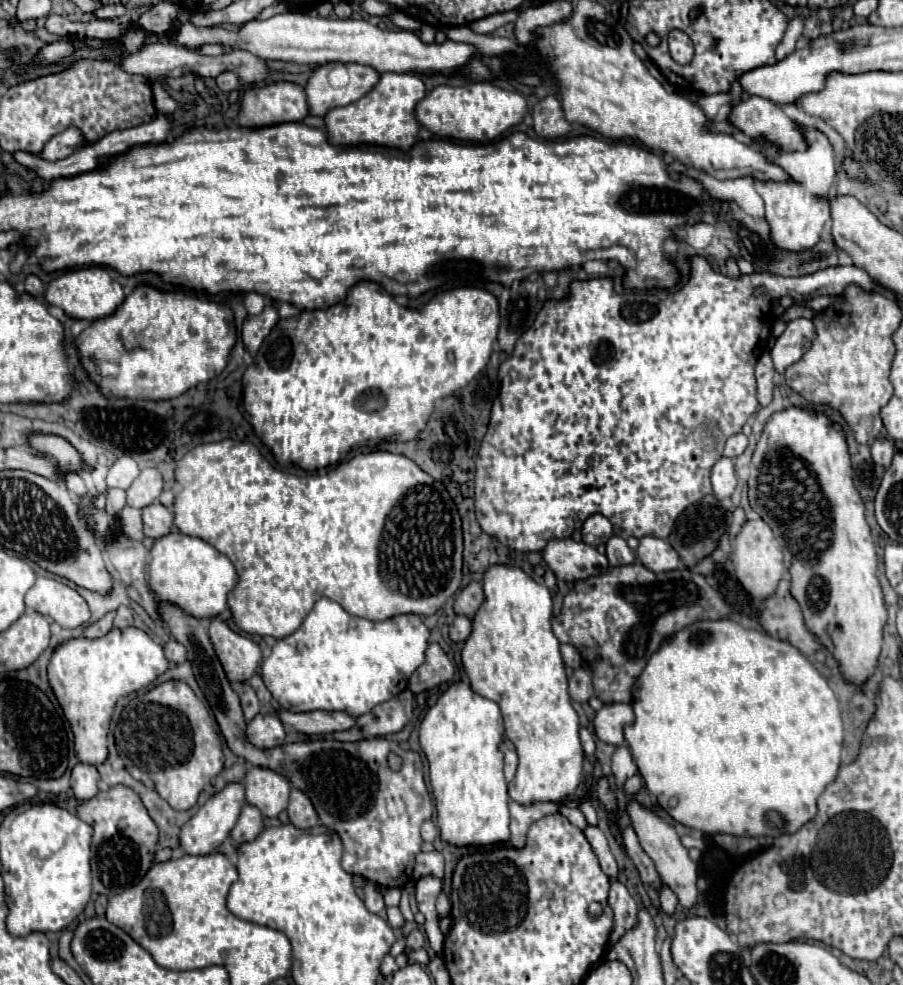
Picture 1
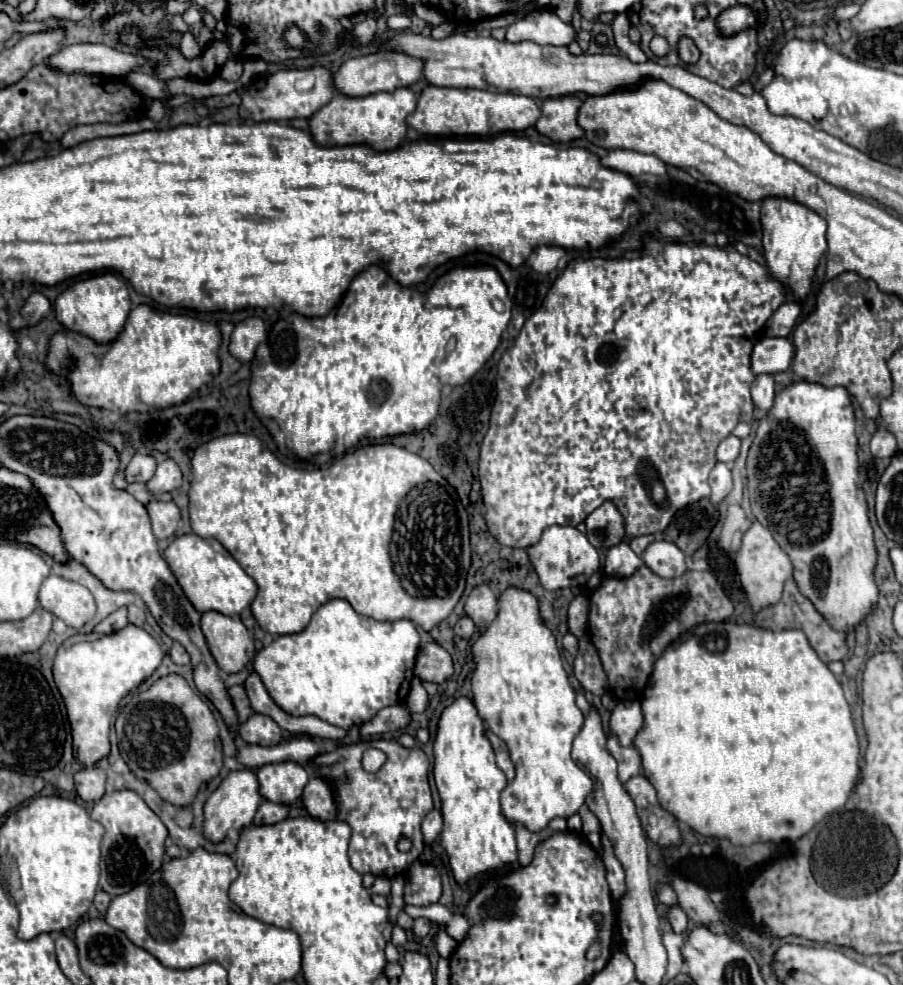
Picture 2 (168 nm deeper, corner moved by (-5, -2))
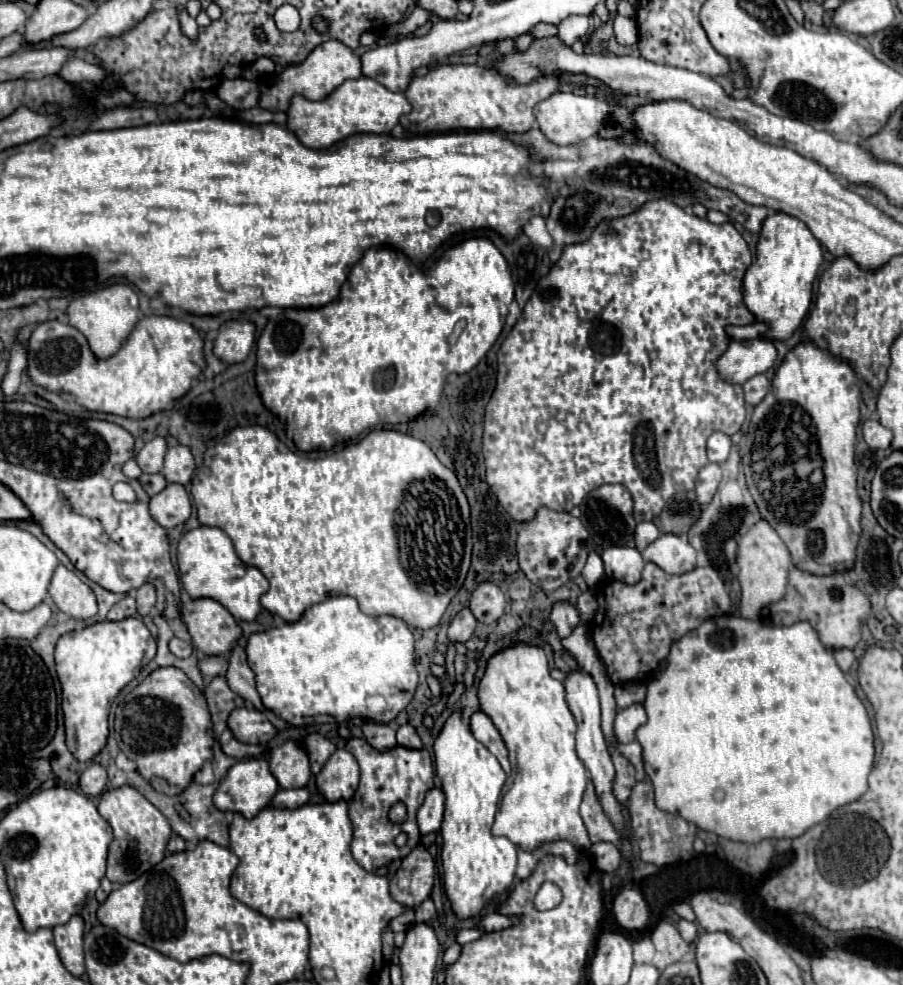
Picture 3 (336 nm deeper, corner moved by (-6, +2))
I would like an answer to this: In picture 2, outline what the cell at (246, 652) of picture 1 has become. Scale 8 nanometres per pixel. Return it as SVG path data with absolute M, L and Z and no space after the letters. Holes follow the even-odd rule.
M204 612L202 630L214 660L226 674L236 674L254 660L254 638L240 618L230 618L220 612Z

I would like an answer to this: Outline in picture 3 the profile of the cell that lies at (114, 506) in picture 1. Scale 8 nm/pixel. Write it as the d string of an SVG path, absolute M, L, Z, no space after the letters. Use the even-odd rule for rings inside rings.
M157 472L157 474L141 474L141 476L139 476L139 482L143 484L143 488L145 488L145 492L147 492L149 496L159 494L159 492L167 486L165 476L163 476L161 472Z

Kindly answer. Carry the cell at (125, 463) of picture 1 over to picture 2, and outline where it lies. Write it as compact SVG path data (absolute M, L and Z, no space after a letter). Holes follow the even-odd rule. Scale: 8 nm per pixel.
M134 454L130 464L124 470L124 476L128 482L148 482L156 470L154 456L148 454Z

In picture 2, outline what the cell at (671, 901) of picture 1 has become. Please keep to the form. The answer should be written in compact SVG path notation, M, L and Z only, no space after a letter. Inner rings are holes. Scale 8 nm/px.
M674 904L674 906L668 908L668 922L670 922L674 932L682 934L686 930L686 926L688 926L688 916L684 914L684 910L678 904Z

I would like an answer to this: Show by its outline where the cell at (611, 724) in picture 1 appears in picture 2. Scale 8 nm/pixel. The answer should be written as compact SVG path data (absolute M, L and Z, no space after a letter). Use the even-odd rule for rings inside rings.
M620 702L610 714L610 730L620 740L622 746L632 746L634 736L642 728L644 718L640 712L640 702Z

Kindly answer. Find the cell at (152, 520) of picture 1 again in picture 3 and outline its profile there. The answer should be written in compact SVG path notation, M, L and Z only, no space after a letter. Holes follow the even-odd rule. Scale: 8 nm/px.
M167 484L165 490L155 494L149 502L149 512L157 524L163 528L175 528L191 516L191 500L181 484Z

